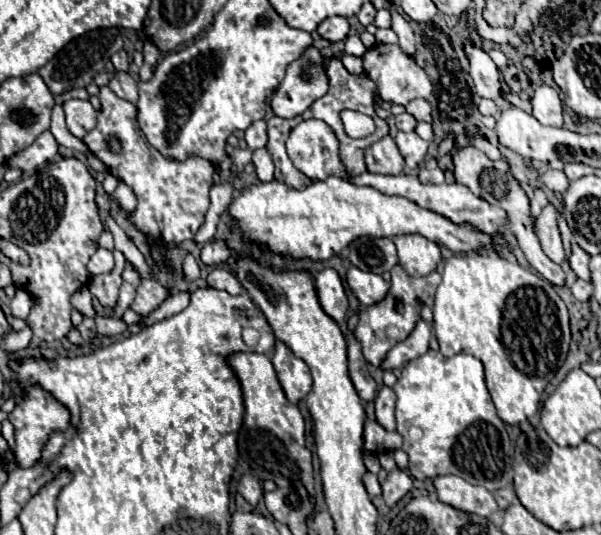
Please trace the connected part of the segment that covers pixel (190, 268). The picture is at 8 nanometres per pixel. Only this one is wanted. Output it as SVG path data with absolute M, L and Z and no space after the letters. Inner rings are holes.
M190 253L184 259L184 269L182 271L184 271L184 279L186 281L194 281L194 279L200 277L200 267L198 267L198 263L194 261L194 257Z

